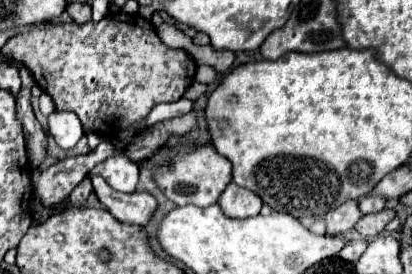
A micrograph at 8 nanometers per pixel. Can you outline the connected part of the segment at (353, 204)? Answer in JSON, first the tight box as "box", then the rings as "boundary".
{"box":[325,199,361,235],"boundary":[[[355,199],[345,201],[343,205],[339,205],[337,209],[331,209],[325,217],[327,221],[327,235],[345,235],[347,231],[351,231],[355,227],[355,223],[361,219],[361,211],[359,211],[359,203]]]}

